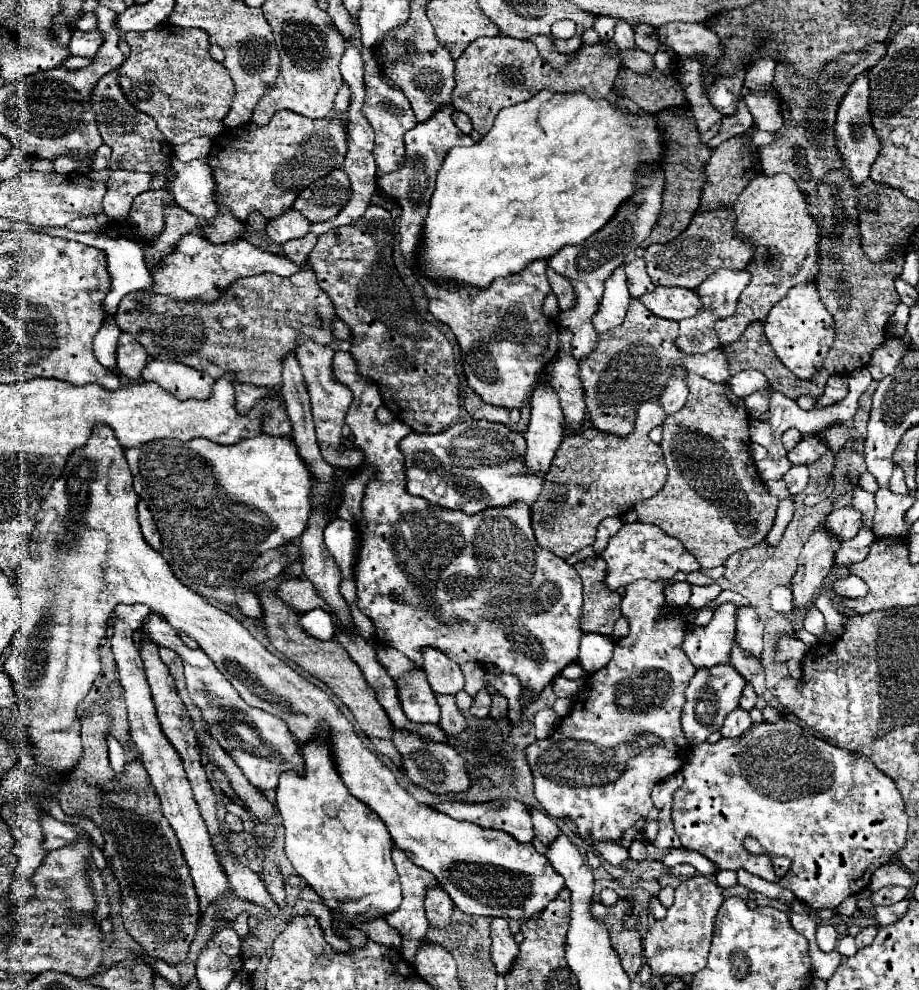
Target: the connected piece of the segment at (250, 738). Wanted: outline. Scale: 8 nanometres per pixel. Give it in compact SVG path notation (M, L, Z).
M149 614L147 618L147 634L157 642L157 646L165 646L177 652L177 656L183 660L185 678L187 678L187 690L191 700L199 706L203 712L203 720L207 722L207 728L211 736L221 744L221 748L235 760L235 764L243 770L243 774L249 778L249 782L259 790L273 790L277 788L277 780L281 772L303 768L301 748L299 742L285 722L281 718L273 718L273 714L249 706L239 692L231 686L231 682L209 662L209 656L203 650L191 650L187 648L177 630L165 622L165 618L157 614Z

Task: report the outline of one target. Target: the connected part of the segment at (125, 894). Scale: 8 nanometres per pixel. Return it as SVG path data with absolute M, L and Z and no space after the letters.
M103 702L93 706L95 714L83 720L83 756L71 778L57 786L57 800L67 816L83 816L91 820L103 834L103 856L121 886L121 918L125 930L139 942L151 958L169 964L183 962L189 944L197 932L199 906L187 862L169 822L161 814L161 802L153 784L143 770L143 784L125 784L125 776L117 776L105 754L105 734L111 716Z

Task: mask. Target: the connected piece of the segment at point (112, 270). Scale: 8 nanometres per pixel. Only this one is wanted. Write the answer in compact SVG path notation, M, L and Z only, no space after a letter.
M65 226L63 228L45 228L43 232L51 234L51 236L61 236L61 238L67 238L67 240L75 240L75 242L89 244L89 246L105 250L107 268L109 268L109 274L111 274L111 288L109 288L109 294L105 296L105 312L109 316L115 316L117 306L121 302L121 296L125 296L127 292L133 292L133 286L141 286L141 290L145 290L145 288L149 288L149 282L153 282L151 274L149 274L149 270L145 266L145 260L143 260L143 242L135 234L127 234L127 236L121 236L119 240L111 240L109 236L105 236L101 232L73 232L69 228L65 228Z

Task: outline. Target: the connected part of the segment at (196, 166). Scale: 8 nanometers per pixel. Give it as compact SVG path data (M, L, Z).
M205 158L193 162L179 162L173 164L175 178L171 180L169 188L173 188L173 198L177 204L191 210L191 214L201 216L207 222L212 222L217 213L217 206L213 204L213 188L215 178L209 170Z

